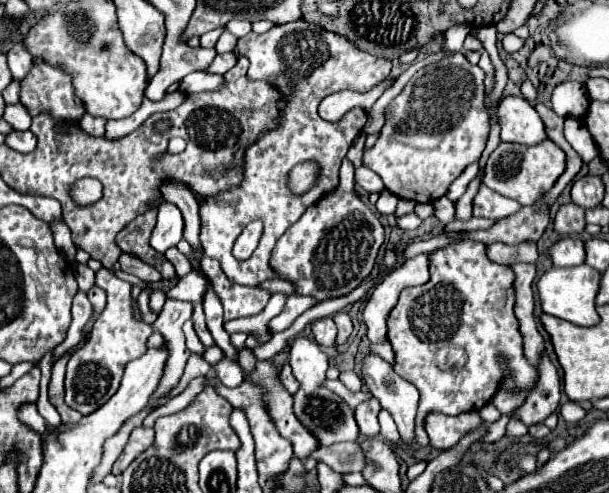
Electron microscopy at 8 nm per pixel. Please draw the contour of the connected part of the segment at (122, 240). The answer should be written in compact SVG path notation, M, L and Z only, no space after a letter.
M152 207L144 215L136 217L126 227L126 231L120 231L118 243L120 243L122 251L140 255L140 259L144 259L150 265L154 265L162 273L164 279L170 279L170 277L176 275L172 263L164 257L164 253L158 253L156 249L150 247L150 233L152 233L152 229L156 225L156 213L158 213L158 209Z

